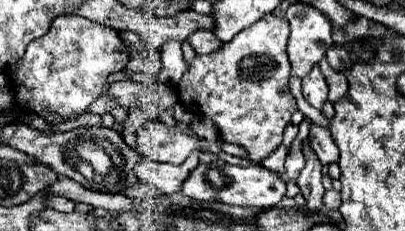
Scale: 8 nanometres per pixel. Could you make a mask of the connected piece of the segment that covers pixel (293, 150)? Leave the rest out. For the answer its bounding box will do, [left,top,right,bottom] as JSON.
[285,119,309,179]

